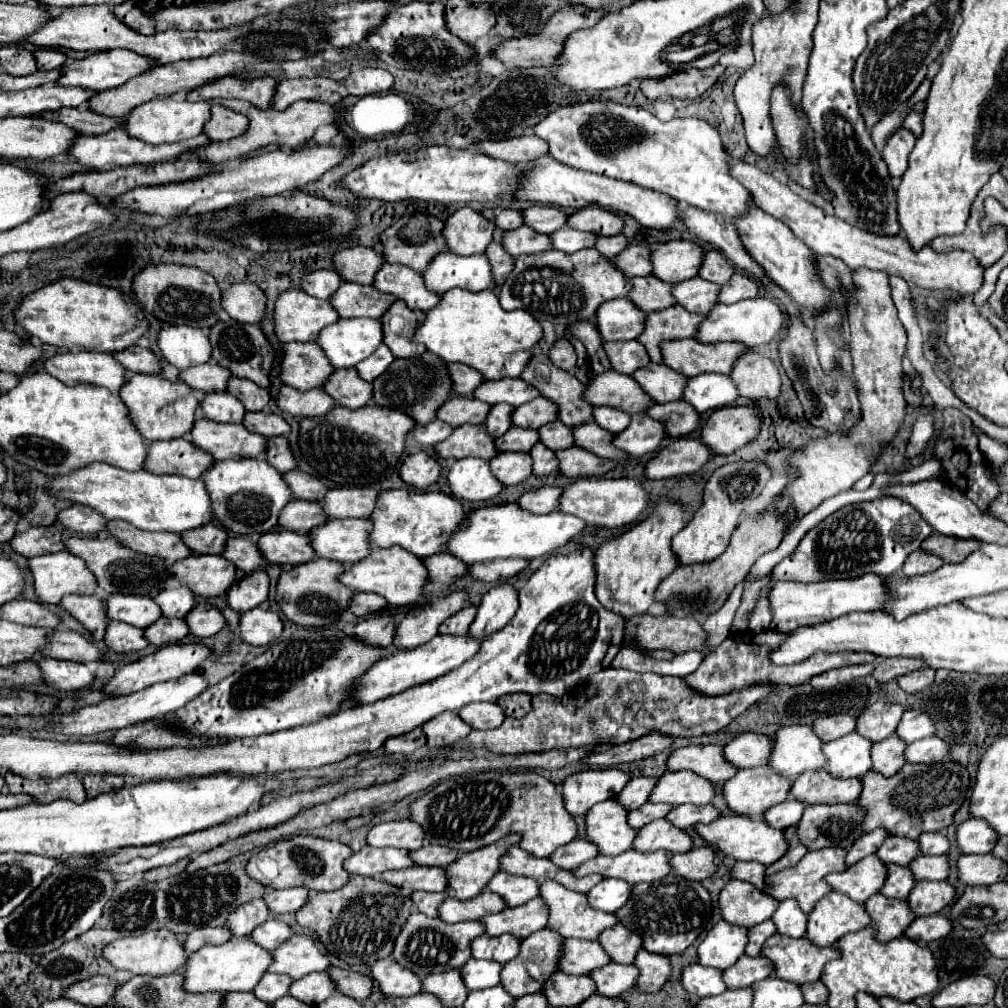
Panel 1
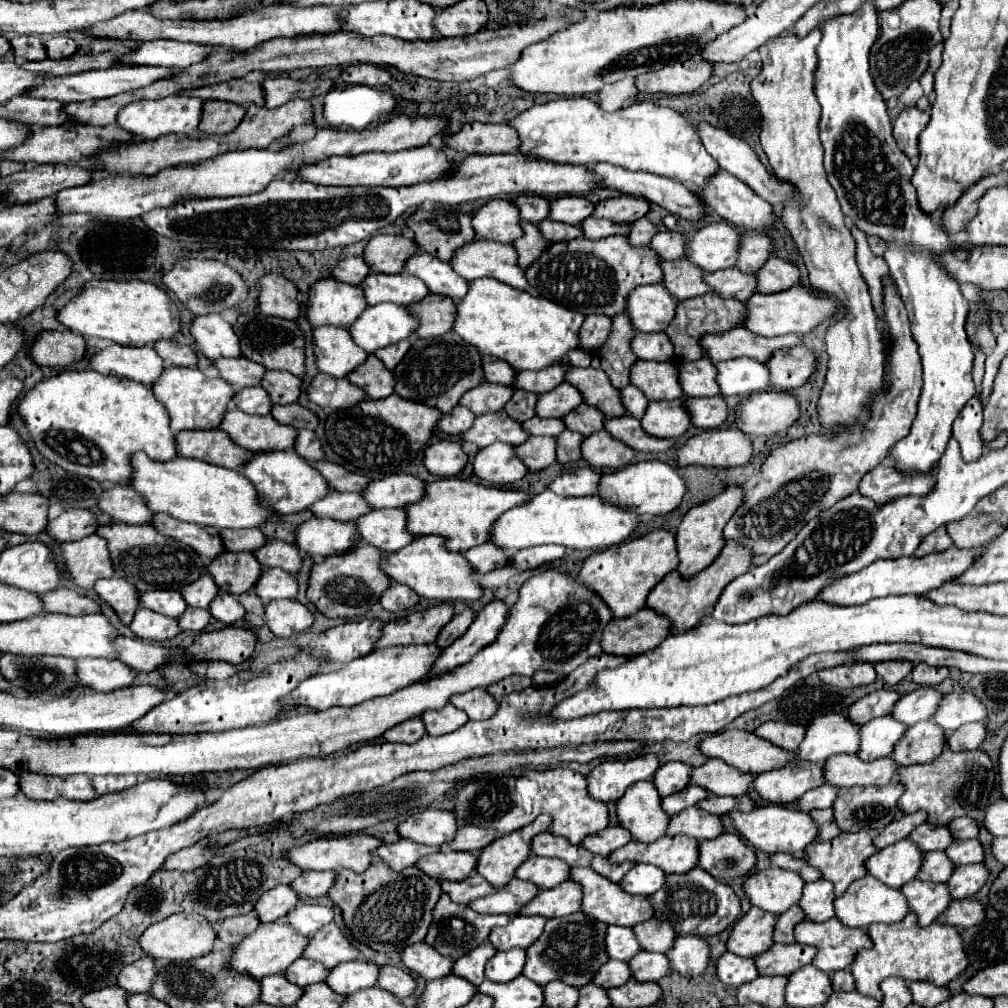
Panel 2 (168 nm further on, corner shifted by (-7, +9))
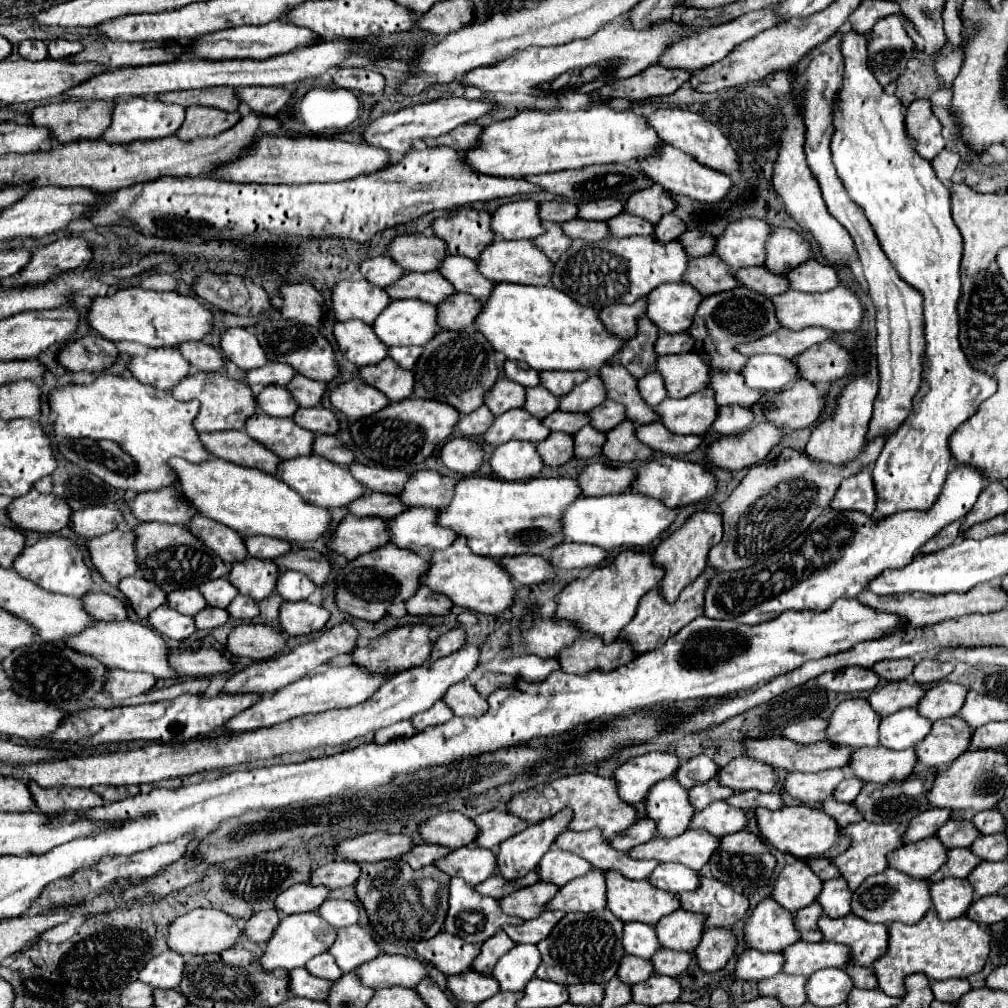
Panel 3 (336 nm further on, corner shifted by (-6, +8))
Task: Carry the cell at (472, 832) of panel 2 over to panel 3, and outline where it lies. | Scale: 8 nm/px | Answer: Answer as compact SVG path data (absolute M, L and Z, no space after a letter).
M498 809L478 815L474 819L474 823L478 827L478 835L476 835L474 845L484 847L484 849L492 849L498 843L506 841L508 837L512 837L528 827L528 821L522 821L514 815L510 815L506 811L498 811Z

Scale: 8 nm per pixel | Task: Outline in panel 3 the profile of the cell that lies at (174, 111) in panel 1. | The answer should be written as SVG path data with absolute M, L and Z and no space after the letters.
M128 99L128 101L118 101L118 105L114 107L112 113L112 125L106 129L106 133L102 135L104 141L108 143L132 143L132 141L146 141L146 139L160 139L160 137L168 137L174 135L180 125L184 123L184 107L180 105L170 105L170 103L160 103L154 99Z

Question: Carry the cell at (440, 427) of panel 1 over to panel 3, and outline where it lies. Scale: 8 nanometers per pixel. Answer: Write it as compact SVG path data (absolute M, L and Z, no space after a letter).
M480 407L468 415L462 415L460 421L456 423L456 429L464 435L464 437L480 437L494 421L494 415L488 411L488 407Z

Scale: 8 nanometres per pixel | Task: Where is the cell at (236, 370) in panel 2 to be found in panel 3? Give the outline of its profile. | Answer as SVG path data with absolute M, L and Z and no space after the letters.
M268 363L260 369L250 369L246 371L246 377L244 377L244 383L248 387L252 385L286 385L292 377L296 375L296 371L290 367L290 365L284 365L284 363Z

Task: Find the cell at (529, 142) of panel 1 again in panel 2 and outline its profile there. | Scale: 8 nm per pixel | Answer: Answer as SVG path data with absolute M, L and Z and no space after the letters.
M467 122L461 132L443 136L443 144L457 154L515 154L517 132L513 132L507 124Z

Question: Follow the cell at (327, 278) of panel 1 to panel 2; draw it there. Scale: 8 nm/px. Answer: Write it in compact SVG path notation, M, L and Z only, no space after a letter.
M355 256L355 258L345 258L343 262L337 264L339 268L347 270L347 272L333 272L333 278L341 280L341 282L347 282L347 284L361 284L373 270L371 266L361 258L361 256Z

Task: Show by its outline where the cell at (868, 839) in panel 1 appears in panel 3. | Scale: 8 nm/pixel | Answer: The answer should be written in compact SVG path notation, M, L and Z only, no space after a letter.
M936 807L928 809L926 813L920 813L908 823L908 829L904 833L904 843L914 843L932 837L948 821L948 817L950 817L948 809L936 809Z

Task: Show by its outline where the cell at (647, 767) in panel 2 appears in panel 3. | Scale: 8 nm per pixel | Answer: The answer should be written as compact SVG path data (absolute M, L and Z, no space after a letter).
M660 751L628 759L612 775L612 779L616 781L618 797L622 801L628 801L630 805L644 801L644 795L654 783L668 779L676 773L678 763L680 761L676 755Z

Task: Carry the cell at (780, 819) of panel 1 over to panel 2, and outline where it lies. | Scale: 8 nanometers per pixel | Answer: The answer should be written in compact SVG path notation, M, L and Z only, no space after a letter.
M823 784L821 788L813 788L809 790L805 796L801 796L801 800L795 802L795 806L799 810L813 810L813 808L831 808L835 798L837 798L839 788L833 784Z

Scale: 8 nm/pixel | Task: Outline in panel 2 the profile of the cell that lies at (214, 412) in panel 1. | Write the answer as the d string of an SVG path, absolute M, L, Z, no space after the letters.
M261 386L243 388L241 392L237 392L233 402L237 404L237 408L241 408L247 414L269 414L273 408L273 402L267 390L263 390Z

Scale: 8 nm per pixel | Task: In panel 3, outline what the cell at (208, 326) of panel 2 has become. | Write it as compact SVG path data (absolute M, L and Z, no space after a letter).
M226 329L220 333L220 349L240 369L256 369L266 363L266 353L248 329Z

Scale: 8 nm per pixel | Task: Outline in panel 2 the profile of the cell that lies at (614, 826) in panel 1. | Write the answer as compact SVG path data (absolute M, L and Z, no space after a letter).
M653 780L635 782L617 802L617 816L623 828L629 828L633 840L655 842L665 836L669 814L661 808L663 796L657 792Z

